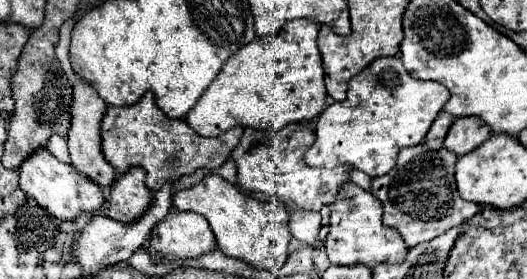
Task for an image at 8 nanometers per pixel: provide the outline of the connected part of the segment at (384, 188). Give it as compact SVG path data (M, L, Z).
M411 146L399 152L397 164L391 172L373 178L371 192L381 200L383 224L395 228L409 248L433 240L463 220L473 218L481 210L481 206L467 202L457 194L453 176L455 160L457 156L447 148L433 152L425 146Z

